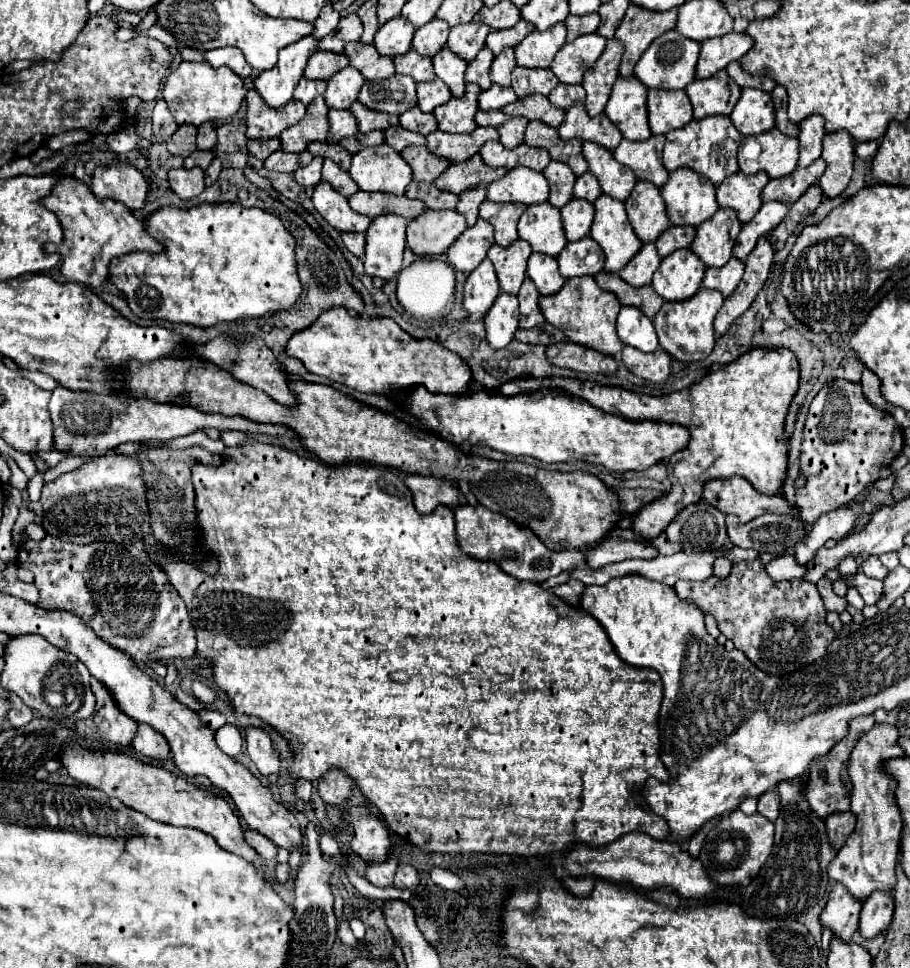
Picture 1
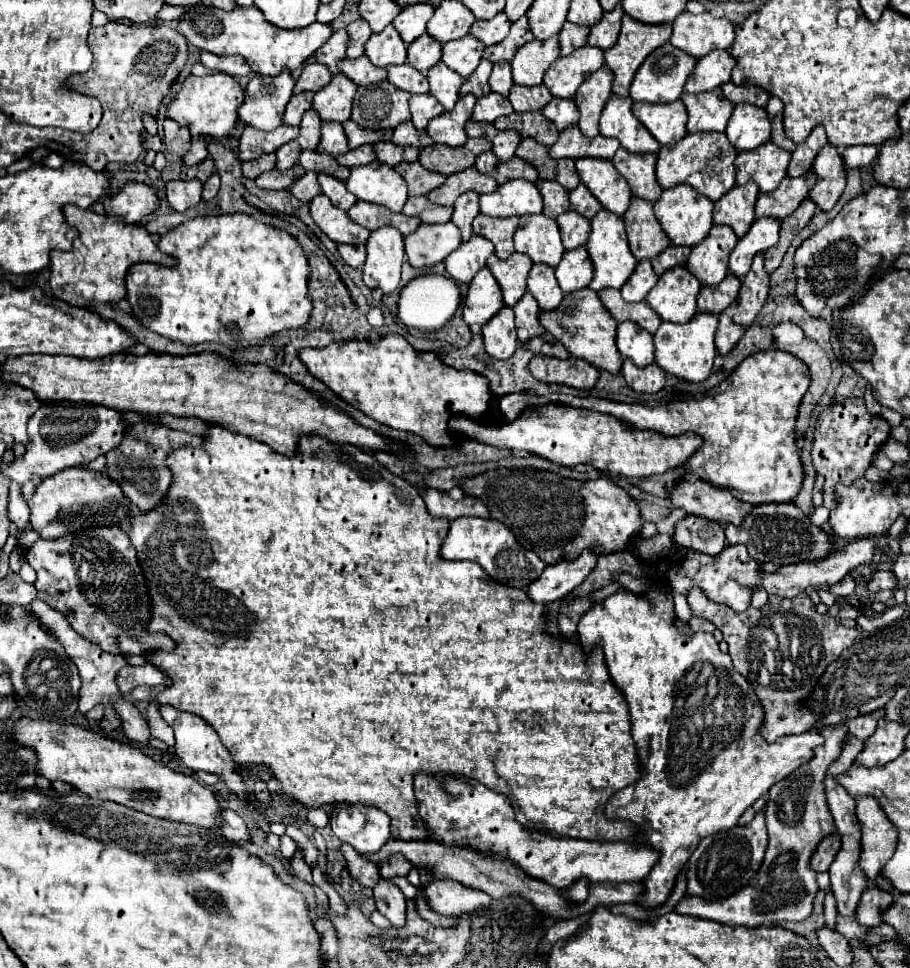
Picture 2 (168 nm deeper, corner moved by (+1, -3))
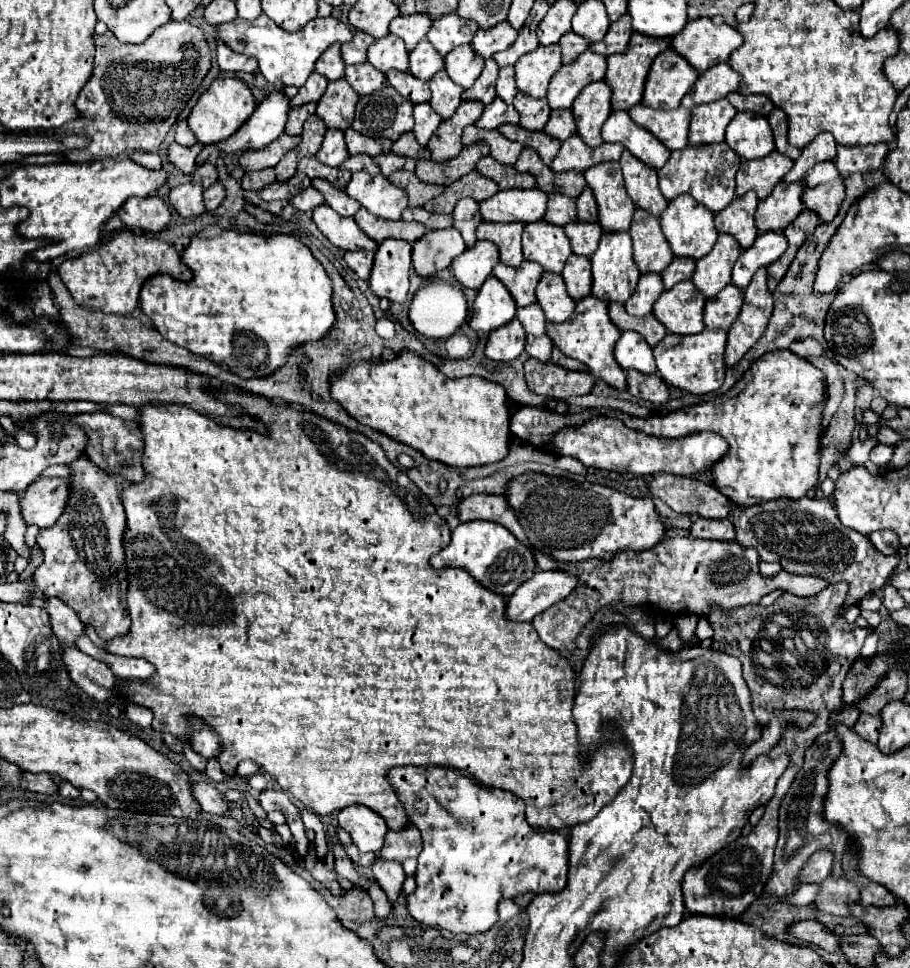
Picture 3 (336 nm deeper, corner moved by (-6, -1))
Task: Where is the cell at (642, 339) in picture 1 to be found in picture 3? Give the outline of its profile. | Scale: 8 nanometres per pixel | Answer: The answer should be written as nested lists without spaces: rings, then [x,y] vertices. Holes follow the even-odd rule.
[[[621,334],[615,344],[613,356],[623,370],[637,370],[641,374],[657,372],[653,350],[647,342],[643,342],[639,334]]]

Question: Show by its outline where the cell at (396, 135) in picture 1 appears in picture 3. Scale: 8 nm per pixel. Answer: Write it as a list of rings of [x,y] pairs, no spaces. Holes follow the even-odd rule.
[[[393,152],[389,154],[379,154],[373,158],[375,164],[381,168],[381,174],[383,176],[389,176],[393,174],[395,170],[407,170],[407,172],[413,172],[415,170],[415,162],[409,162],[409,158],[397,158]]]

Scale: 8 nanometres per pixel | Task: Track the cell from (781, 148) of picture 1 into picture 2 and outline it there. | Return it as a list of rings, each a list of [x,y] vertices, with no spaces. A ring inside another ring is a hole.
[[[766,142],[756,150],[738,152],[736,156],[736,184],[754,180],[760,192],[772,192],[784,178],[792,154],[774,142]]]

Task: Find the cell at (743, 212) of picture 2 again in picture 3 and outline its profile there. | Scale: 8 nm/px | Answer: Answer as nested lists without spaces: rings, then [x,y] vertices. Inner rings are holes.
[[[747,192],[741,198],[735,198],[721,214],[715,214],[715,228],[719,234],[731,234],[743,250],[753,246],[757,238],[755,228],[755,208],[757,208],[757,194]]]

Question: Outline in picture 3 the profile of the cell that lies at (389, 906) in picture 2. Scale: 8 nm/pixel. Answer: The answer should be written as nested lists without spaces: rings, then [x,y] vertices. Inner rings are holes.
[[[377,854],[375,860],[373,860],[371,870],[373,870],[375,880],[379,882],[379,886],[387,894],[389,902],[395,902],[399,892],[401,892],[401,886],[405,882],[405,872],[403,872],[401,862],[385,860],[385,858],[381,858],[381,854]]]

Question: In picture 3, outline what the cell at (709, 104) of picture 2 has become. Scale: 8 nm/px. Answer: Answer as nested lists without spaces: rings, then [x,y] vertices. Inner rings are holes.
[[[725,98],[721,102],[713,102],[709,106],[697,106],[697,110],[691,110],[689,146],[723,142],[725,128],[735,114],[737,110],[733,110],[733,106],[729,106]]]

